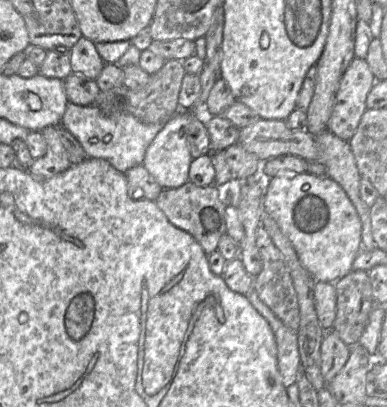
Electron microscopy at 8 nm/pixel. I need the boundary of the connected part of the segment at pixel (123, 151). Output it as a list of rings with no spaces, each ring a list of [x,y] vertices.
[[[70,102],[62,117],[62,126],[79,141],[88,158],[104,159],[122,174],[142,165],[148,146],[166,123],[143,123],[131,114],[109,116],[95,105],[81,106]]]

